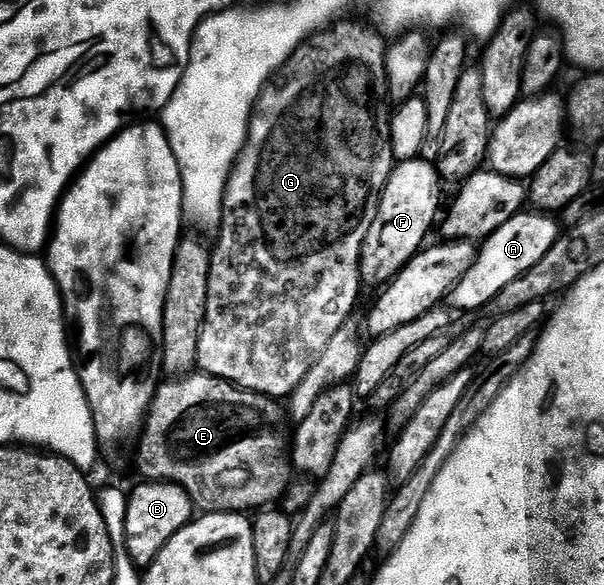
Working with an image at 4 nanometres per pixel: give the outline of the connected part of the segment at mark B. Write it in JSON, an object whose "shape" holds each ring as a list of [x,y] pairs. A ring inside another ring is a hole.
{"shape":[[[140,481],[135,491],[130,491],[127,499],[127,515],[125,516],[125,540],[129,556],[136,568],[146,568],[157,560],[161,548],[169,544],[169,540],[187,523],[192,521],[193,503],[191,497],[181,486],[174,482]]]}

